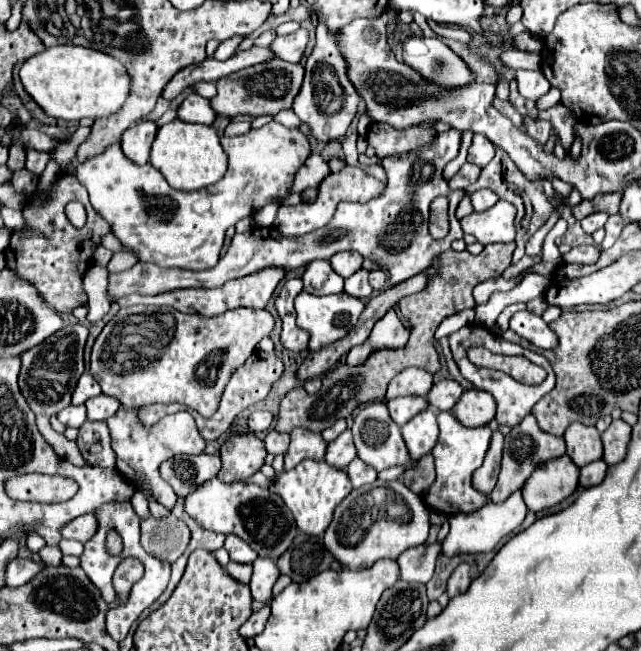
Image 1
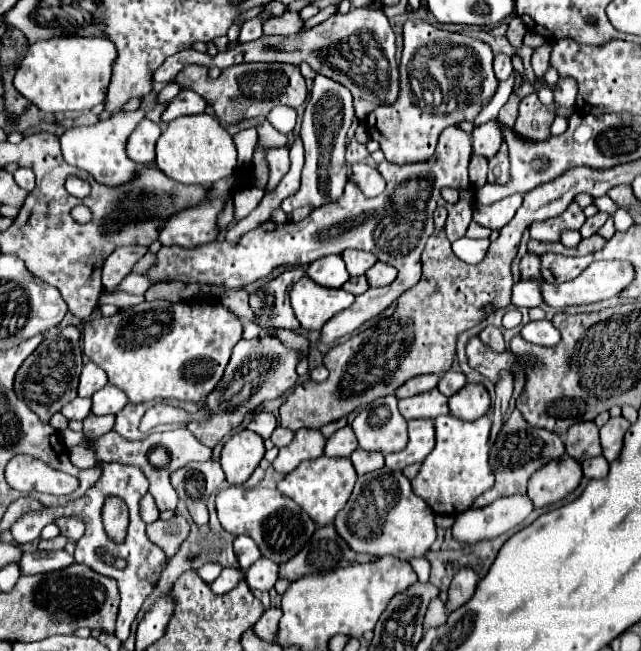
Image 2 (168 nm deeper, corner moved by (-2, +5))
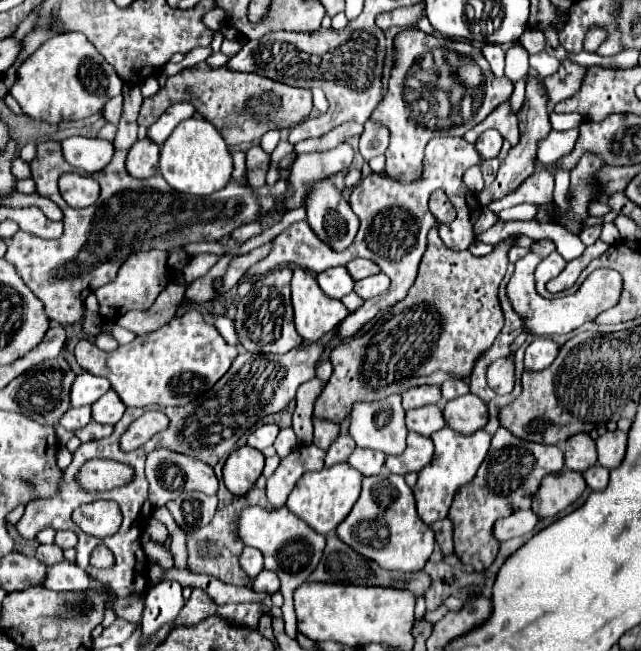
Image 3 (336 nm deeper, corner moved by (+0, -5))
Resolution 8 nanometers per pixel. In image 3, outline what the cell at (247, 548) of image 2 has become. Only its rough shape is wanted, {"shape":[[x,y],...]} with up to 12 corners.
{"shape":[[243,547],[239,565],[253,579],[263,569],[263,555]]}

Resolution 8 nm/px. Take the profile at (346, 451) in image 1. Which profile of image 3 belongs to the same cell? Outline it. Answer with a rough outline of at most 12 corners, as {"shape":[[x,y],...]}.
{"shape":[[339,435],[327,449],[325,467],[345,463],[355,441]]}

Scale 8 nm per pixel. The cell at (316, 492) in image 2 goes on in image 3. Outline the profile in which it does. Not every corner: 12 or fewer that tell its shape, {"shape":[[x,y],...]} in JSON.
{"shape":[[349,463],[309,471],[287,509],[321,535],[359,499]]}

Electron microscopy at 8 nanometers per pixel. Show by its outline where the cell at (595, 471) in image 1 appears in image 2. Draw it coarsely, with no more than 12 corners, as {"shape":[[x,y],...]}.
{"shape":[[591,457],[583,465],[583,475],[603,479],[609,471],[605,457]]}

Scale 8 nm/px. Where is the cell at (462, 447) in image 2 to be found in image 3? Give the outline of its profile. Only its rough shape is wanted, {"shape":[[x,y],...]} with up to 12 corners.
{"shape":[[485,429],[431,435],[413,495],[427,525],[445,519],[487,455]]}

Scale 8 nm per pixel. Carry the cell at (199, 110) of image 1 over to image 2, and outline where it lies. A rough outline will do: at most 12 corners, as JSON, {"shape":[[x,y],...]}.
{"shape":[[179,91],[161,115],[169,123],[181,115],[197,115],[207,107],[195,91]]}

